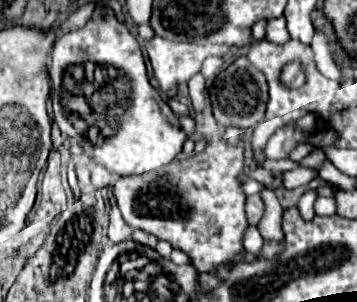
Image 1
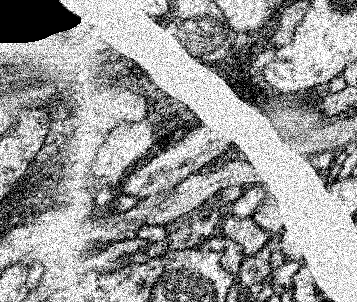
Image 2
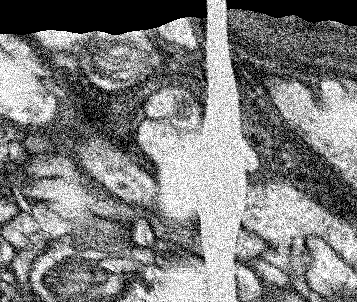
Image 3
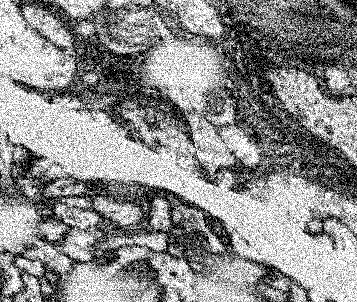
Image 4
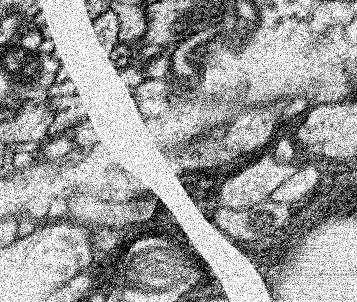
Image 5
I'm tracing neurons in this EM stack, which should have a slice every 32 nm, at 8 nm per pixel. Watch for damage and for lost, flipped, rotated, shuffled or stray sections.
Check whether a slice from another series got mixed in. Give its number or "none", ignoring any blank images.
1

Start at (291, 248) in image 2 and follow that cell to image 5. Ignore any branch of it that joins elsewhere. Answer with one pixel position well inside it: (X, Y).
(30, 124)

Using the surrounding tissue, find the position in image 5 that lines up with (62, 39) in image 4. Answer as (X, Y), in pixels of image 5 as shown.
(79, 284)

